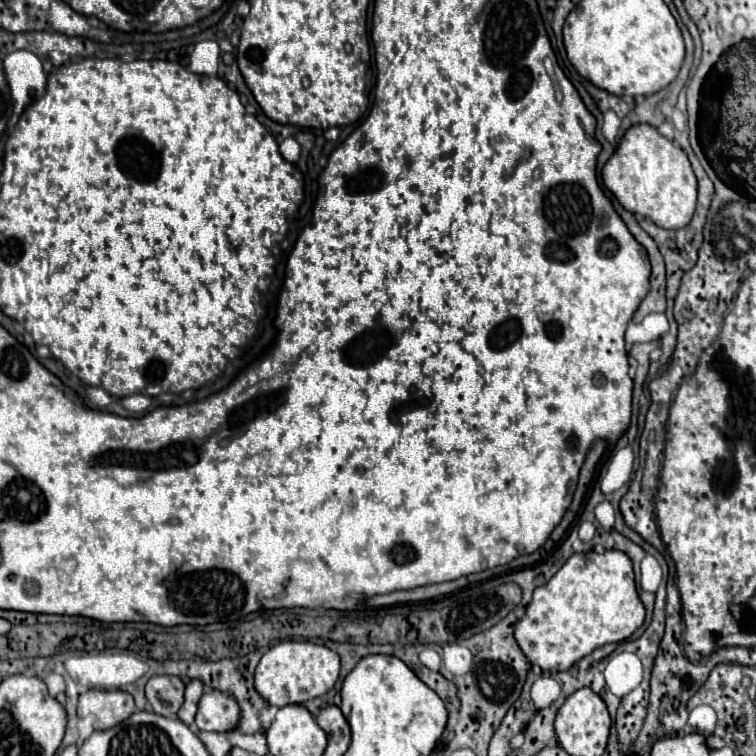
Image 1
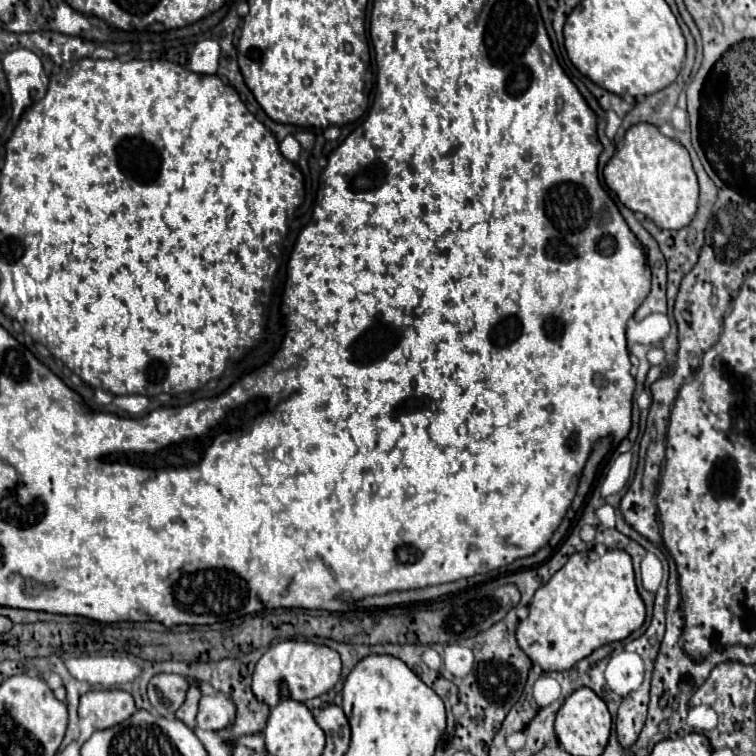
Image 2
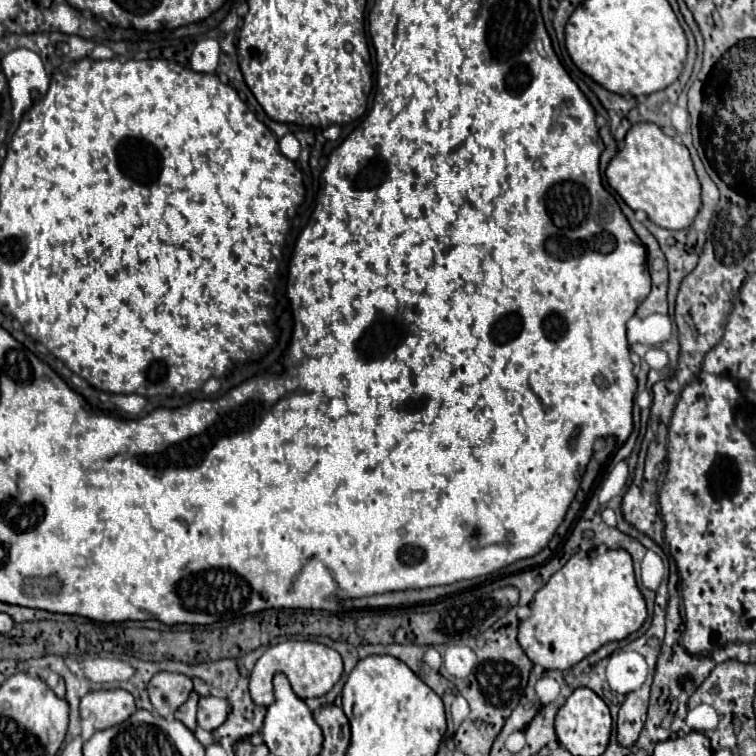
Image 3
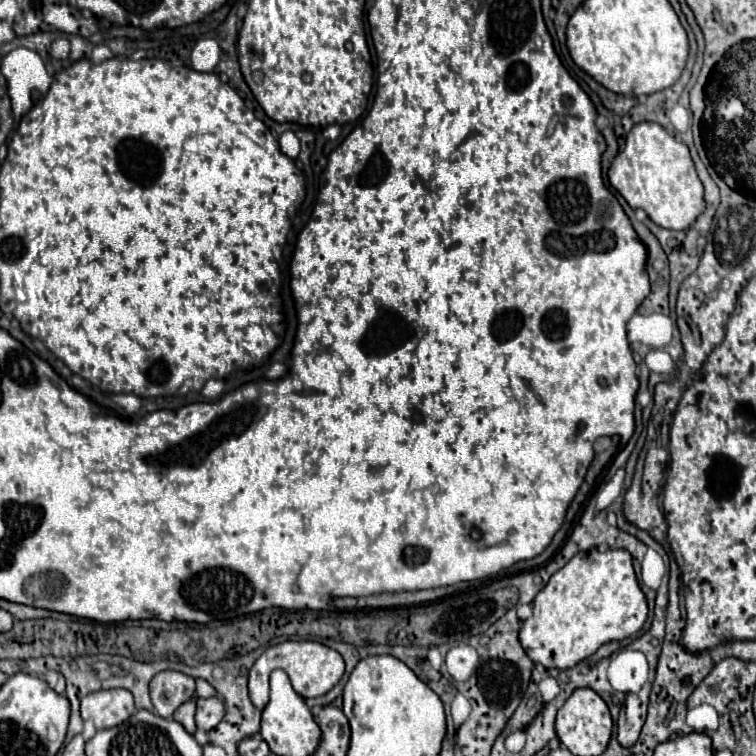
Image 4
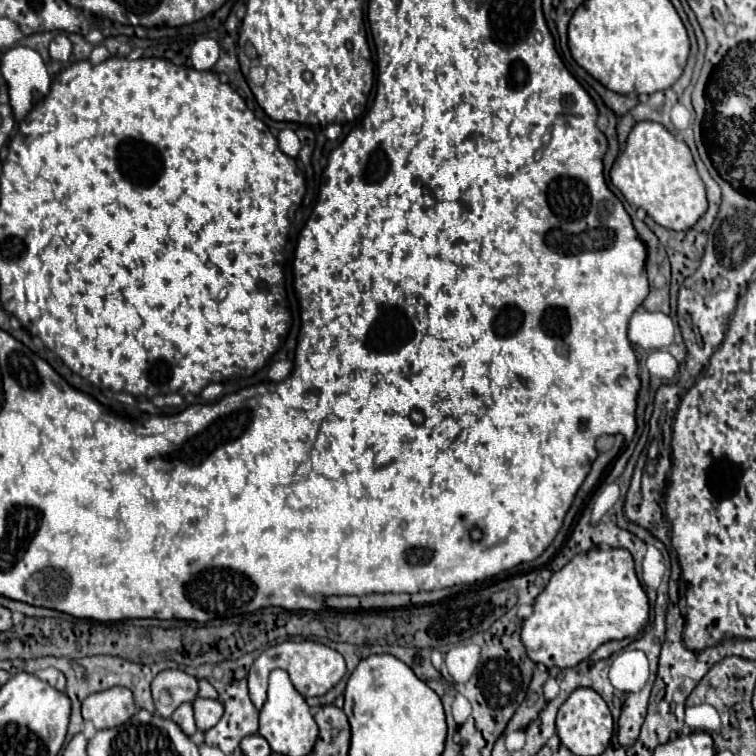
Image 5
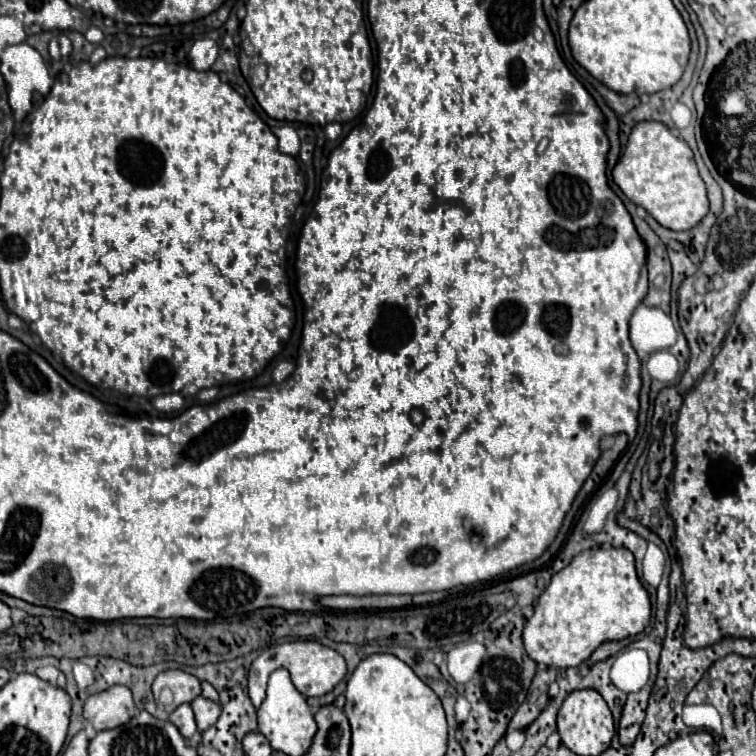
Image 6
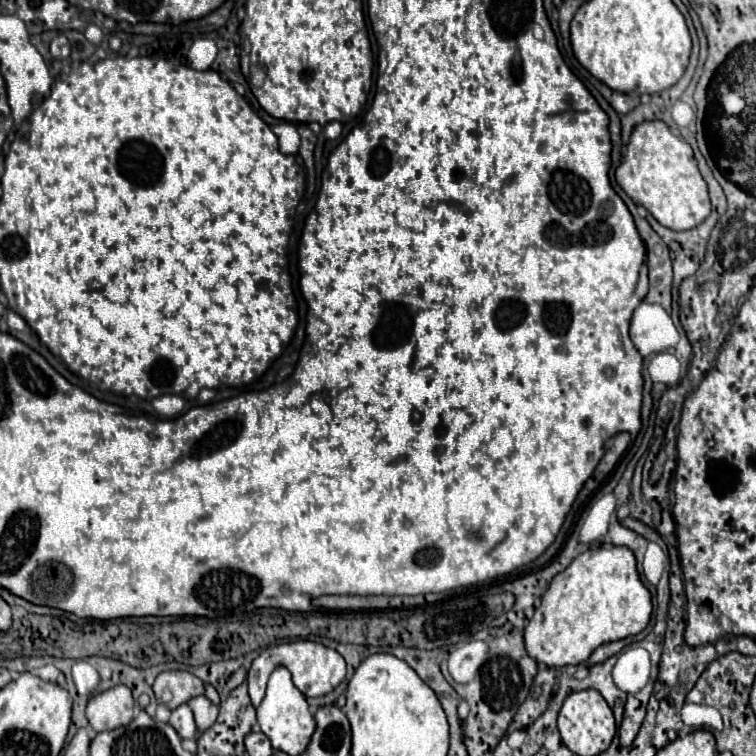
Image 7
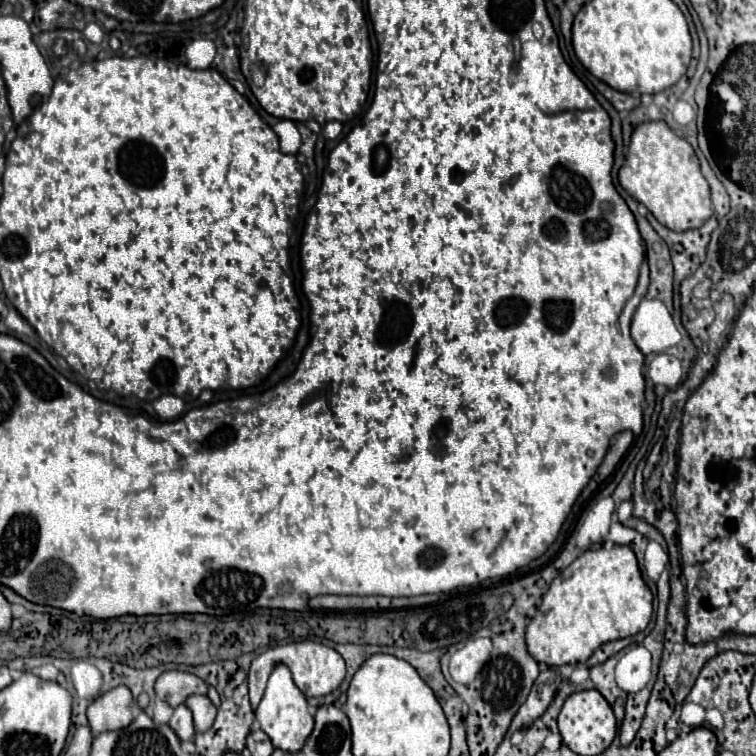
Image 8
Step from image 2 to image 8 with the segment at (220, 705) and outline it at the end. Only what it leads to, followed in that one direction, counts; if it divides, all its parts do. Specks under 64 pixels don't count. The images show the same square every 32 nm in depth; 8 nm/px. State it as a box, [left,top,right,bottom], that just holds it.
[184,694,216,732]

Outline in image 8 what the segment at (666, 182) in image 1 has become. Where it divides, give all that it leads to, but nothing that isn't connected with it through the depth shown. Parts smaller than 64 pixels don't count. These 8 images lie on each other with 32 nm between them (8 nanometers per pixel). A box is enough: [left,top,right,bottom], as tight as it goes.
[618,120,712,232]

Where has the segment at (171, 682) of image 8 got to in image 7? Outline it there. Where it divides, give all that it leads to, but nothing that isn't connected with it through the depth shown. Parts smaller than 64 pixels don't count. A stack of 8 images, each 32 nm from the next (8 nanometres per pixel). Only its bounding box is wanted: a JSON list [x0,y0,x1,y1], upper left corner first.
[154,670,204,710]

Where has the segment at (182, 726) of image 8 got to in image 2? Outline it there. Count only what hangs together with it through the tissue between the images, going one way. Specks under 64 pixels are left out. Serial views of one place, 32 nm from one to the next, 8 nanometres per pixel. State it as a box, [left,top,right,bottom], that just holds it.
[176,684,200,728]

